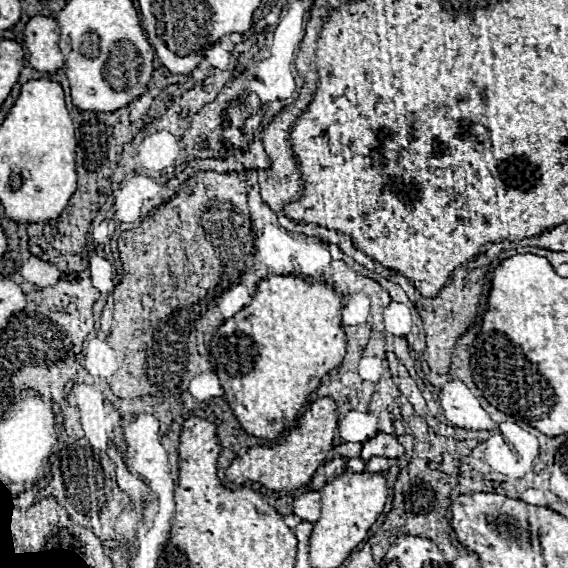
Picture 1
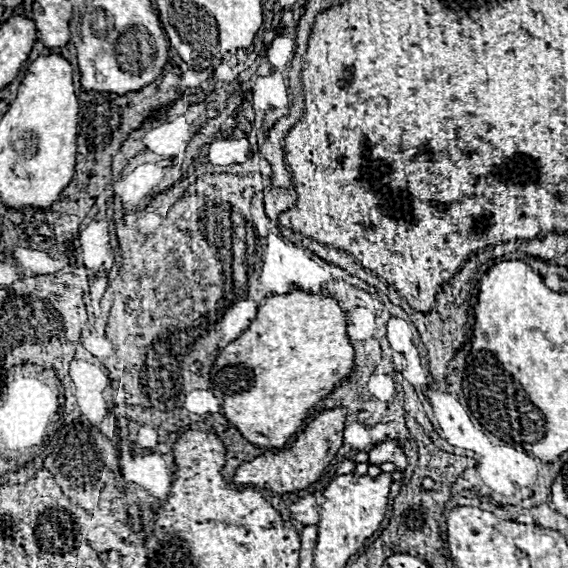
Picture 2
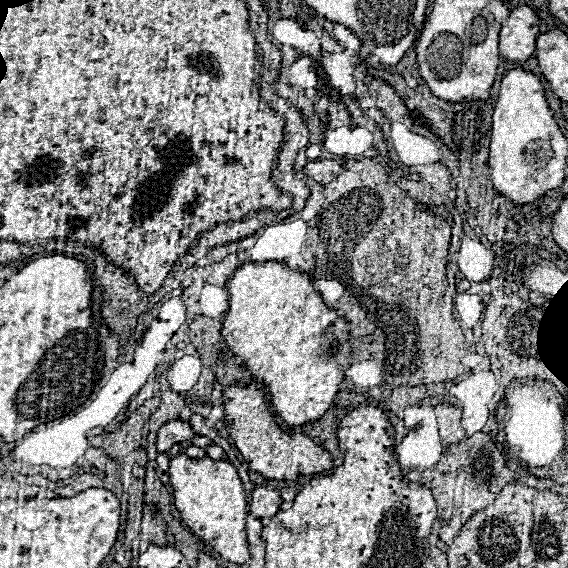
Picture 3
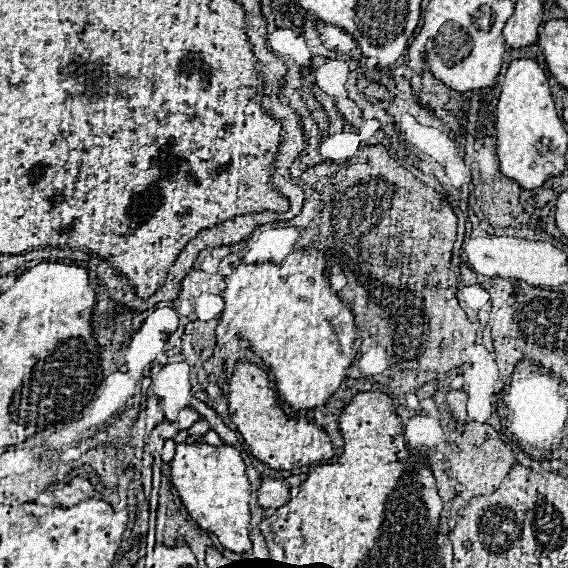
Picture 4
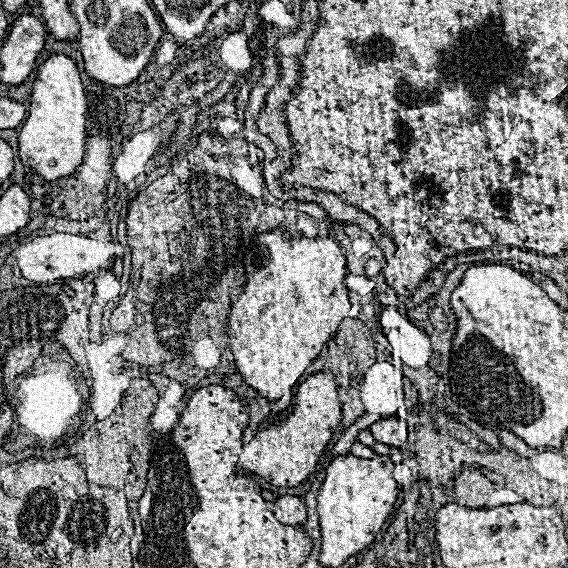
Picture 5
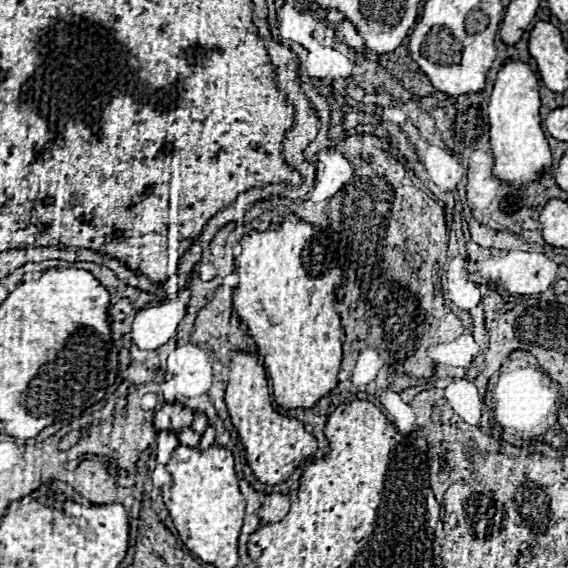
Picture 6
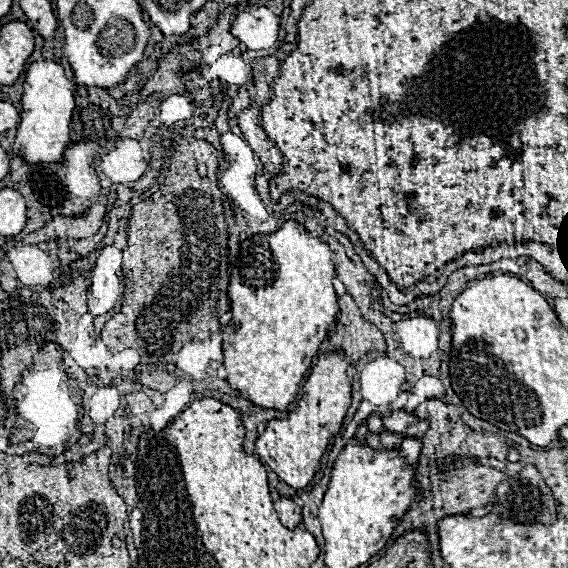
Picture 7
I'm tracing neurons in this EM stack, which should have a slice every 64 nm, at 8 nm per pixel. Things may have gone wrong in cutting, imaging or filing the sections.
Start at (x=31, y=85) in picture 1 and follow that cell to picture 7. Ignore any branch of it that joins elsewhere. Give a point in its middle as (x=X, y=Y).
(x=47, y=94)

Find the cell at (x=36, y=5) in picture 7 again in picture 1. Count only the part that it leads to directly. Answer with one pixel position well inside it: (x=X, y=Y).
(x=41, y=33)

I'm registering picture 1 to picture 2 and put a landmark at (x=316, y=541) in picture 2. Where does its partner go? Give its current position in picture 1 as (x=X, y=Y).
(x=317, y=535)

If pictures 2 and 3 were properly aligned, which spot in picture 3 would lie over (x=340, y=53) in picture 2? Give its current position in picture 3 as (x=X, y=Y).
(x=211, y=44)

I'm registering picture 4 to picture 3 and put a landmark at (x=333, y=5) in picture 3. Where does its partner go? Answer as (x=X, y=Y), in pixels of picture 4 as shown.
(x=327, y=13)

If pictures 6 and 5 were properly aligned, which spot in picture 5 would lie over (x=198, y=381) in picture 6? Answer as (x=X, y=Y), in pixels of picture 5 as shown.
(x=371, y=392)

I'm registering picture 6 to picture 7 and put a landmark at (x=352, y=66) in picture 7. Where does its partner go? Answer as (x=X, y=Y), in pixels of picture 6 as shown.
(x=204, y=45)

